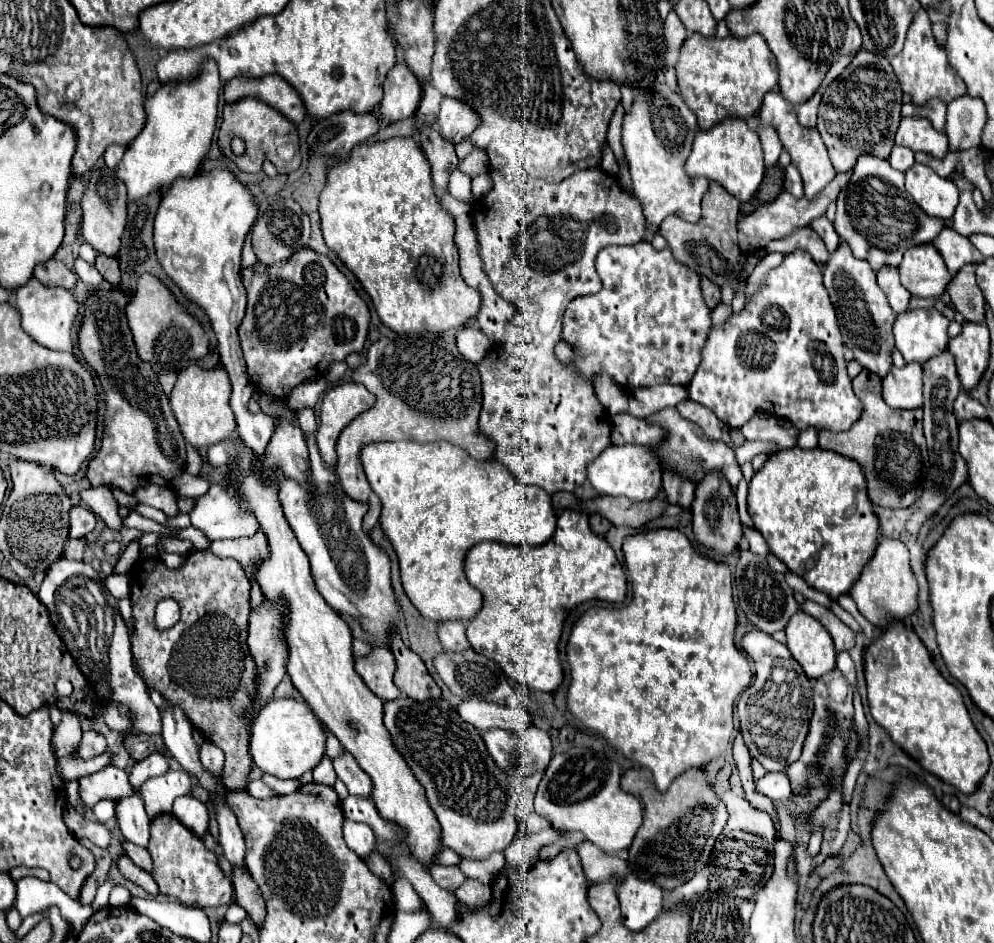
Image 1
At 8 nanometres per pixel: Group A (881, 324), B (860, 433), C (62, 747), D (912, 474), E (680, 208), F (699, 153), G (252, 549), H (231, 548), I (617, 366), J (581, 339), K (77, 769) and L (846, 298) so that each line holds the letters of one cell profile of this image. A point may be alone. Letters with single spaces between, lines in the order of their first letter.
A L
B D
C
E
F
G H
I J
K

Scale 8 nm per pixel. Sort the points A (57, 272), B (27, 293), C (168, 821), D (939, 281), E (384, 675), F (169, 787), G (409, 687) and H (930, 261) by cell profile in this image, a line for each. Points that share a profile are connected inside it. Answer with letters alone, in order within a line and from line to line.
A
B
C
D H
E
F
G

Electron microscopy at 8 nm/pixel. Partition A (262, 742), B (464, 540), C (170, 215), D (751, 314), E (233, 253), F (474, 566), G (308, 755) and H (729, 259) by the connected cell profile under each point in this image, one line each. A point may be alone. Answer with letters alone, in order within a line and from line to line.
A G
B
C E
D
F
H

